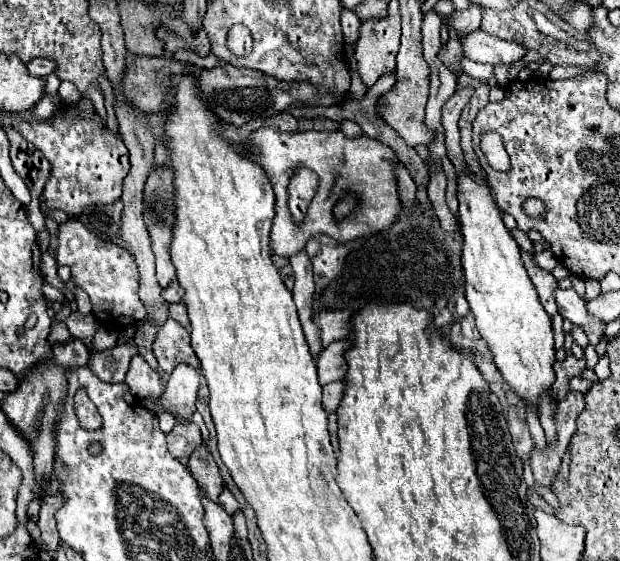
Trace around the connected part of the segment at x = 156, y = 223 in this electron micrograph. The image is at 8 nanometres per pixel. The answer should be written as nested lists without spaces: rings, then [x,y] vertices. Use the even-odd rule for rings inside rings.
[[[170,165],[166,167],[154,167],[146,185],[144,185],[144,221],[152,239],[152,251],[156,255],[156,277],[160,287],[168,287],[168,283],[172,283],[172,279],[176,277],[174,273],[174,265],[170,261],[168,255],[168,243],[172,237],[172,223],[174,223],[174,207],[172,207],[172,169]]]

